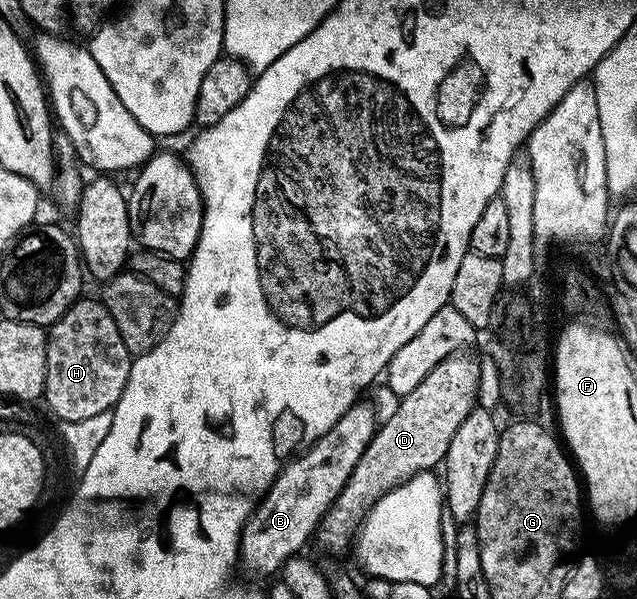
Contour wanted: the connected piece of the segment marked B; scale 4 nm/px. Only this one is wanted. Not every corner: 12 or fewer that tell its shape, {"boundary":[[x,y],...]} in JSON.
{"boundary":[[358,401],[280,468],[240,536],[242,567],[301,554],[378,426]]}

